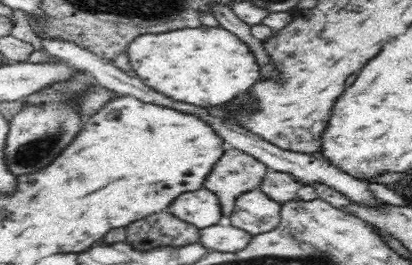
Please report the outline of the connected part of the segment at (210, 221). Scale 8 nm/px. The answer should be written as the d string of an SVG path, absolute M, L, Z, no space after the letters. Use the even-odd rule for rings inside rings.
M204 187L182 193L172 201L168 211L178 220L194 225L199 230L224 221L218 197Z

